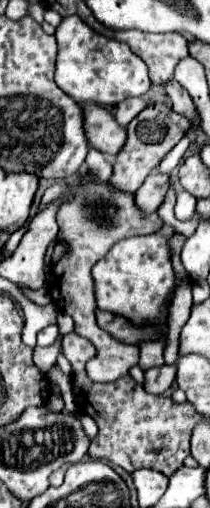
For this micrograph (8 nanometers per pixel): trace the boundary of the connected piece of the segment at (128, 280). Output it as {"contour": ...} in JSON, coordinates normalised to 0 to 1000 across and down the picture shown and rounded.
{"contour":[[[781,445],[724,465],[638,465],[543,480],[524,496],[438,528],[467,606],[619,626],[638,638],[686,638],[695,630],[790,634],[790,587],[829,567],[829,531],[800,488],[819,461],[829,453],[810,445]]]}

